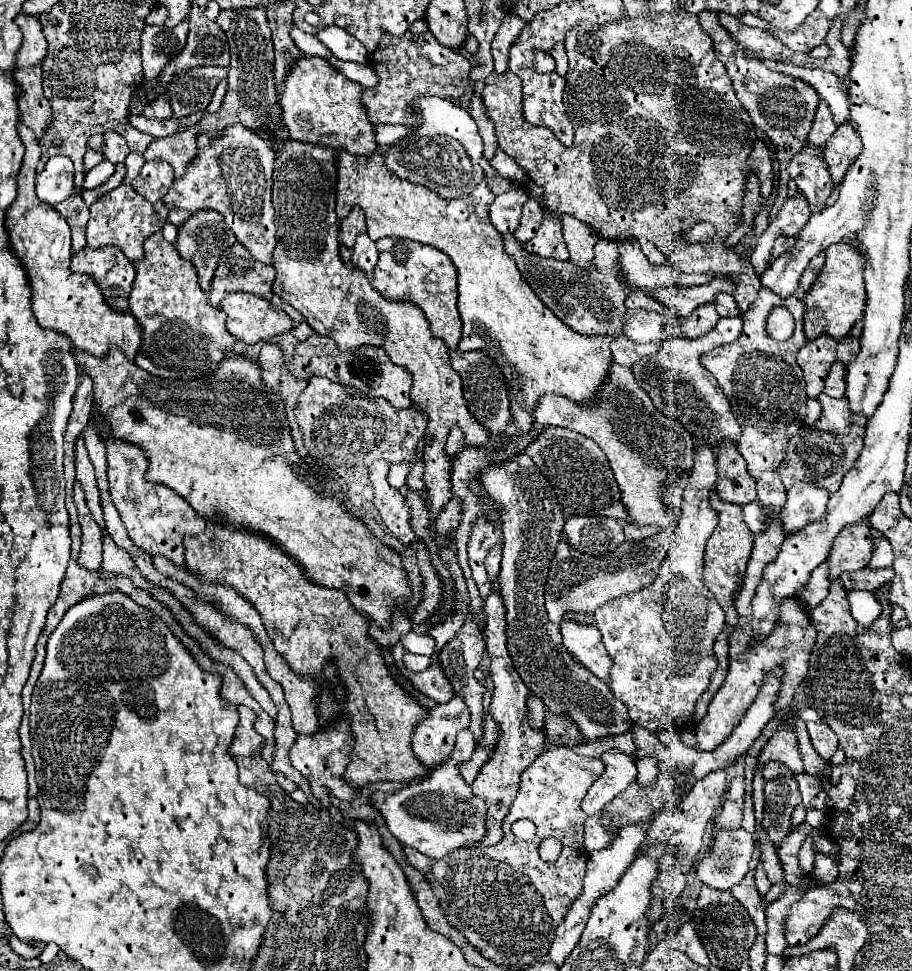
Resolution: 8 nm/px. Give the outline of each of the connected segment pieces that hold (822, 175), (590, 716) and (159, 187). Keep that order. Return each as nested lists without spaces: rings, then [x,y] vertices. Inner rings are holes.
[[[804,147],[804,151],[794,155],[788,171],[790,177],[796,181],[800,193],[806,197],[810,213],[820,213],[832,193],[832,183],[830,173],[826,171],[826,163],[818,149]]]
[[[520,453],[502,465],[488,467],[484,473],[486,491],[502,507],[500,523],[504,533],[504,557],[498,577],[502,579],[502,597],[508,621],[508,651],[516,671],[526,687],[544,699],[546,709],[566,713],[576,719],[588,741],[626,733],[632,727],[626,707],[618,699],[614,701],[610,689],[566,651],[560,625],[550,623],[544,609],[546,575],[564,527],[562,507],[558,507],[554,491],[550,491],[550,483],[546,483],[544,475],[526,453]]]
[[[146,163],[138,177],[132,181],[132,189],[150,203],[154,203],[166,195],[172,181],[174,171],[168,163]]]

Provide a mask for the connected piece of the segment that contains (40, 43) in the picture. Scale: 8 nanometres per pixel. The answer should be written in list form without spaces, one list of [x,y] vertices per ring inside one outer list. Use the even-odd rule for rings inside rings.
[[[18,13],[14,21],[24,35],[22,47],[18,49],[16,55],[16,67],[32,67],[42,63],[46,55],[46,39],[42,35],[42,25],[38,23],[36,17],[26,13]]]

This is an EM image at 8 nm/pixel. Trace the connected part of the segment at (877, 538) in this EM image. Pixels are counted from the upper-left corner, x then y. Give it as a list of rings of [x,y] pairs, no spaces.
[[[870,531],[870,537],[874,539],[874,549],[872,549],[872,559],[868,563],[868,567],[878,569],[878,567],[890,567],[892,565],[892,551],[890,551],[890,543],[886,543],[886,539],[878,533],[878,531]]]

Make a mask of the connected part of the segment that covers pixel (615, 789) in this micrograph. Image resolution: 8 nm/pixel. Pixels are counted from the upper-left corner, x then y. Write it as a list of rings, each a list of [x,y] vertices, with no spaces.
[[[612,749],[602,755],[602,763],[604,773],[590,787],[582,803],[586,819],[600,813],[620,791],[624,791],[636,779],[636,763],[630,755]]]

